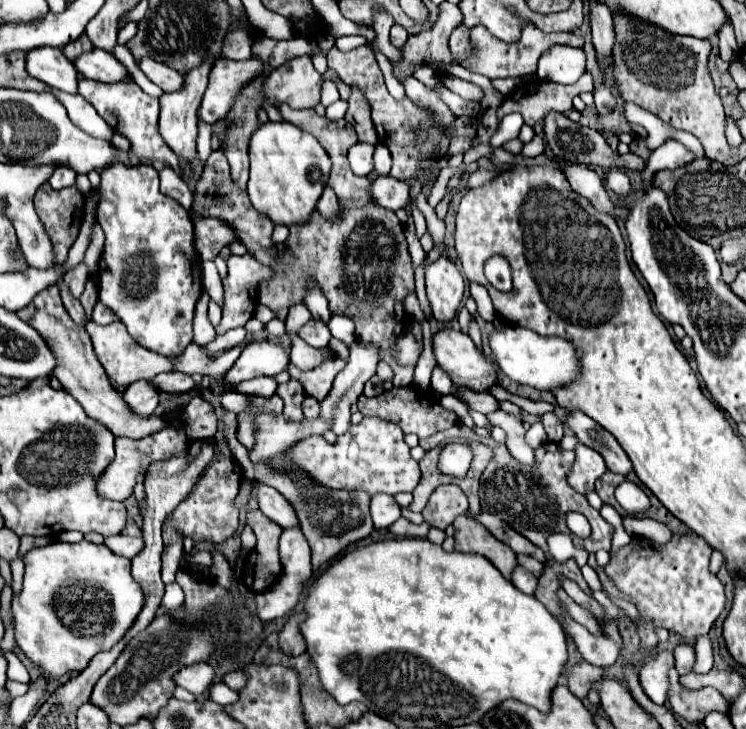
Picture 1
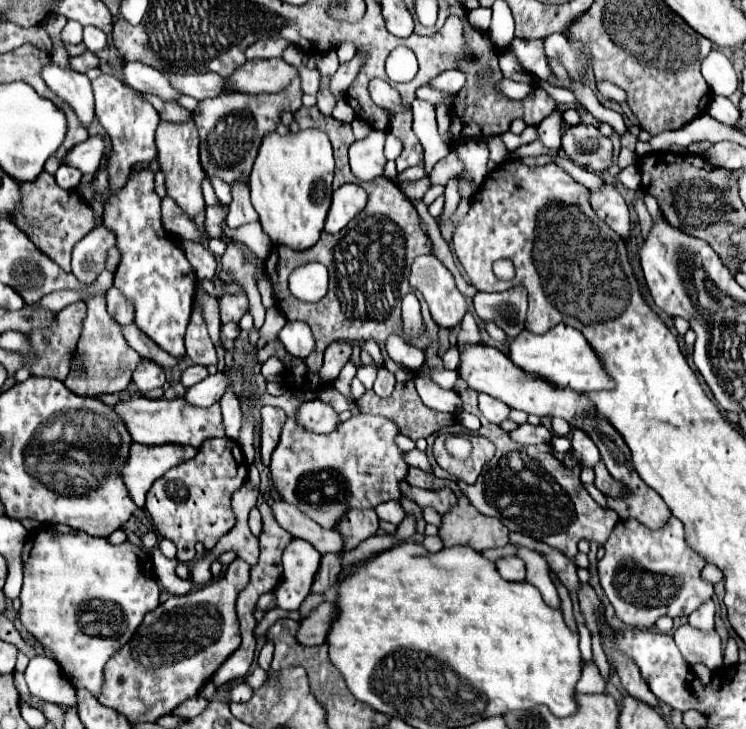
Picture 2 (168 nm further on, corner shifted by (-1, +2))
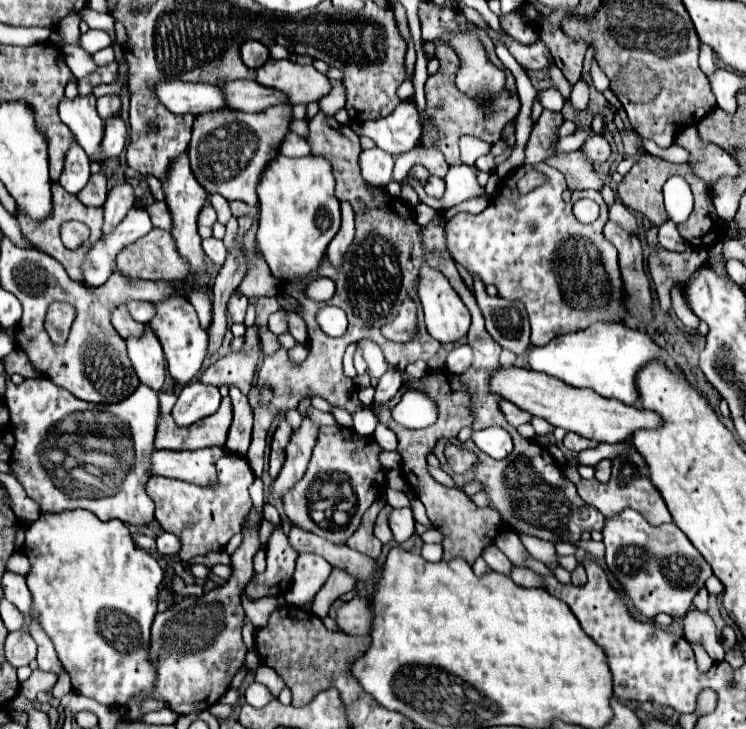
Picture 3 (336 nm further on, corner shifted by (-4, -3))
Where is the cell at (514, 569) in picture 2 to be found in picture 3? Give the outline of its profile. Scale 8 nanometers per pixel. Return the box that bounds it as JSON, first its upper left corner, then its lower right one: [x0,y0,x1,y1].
[482,544,512,574]

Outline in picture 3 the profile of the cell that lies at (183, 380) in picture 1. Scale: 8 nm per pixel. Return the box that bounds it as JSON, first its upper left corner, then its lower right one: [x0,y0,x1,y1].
[200,326,260,386]

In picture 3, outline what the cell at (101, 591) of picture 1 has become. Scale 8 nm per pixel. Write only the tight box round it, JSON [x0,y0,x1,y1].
[24,510,164,706]

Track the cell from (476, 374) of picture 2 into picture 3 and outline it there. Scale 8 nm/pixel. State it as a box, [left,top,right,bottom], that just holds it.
[490,368,664,442]

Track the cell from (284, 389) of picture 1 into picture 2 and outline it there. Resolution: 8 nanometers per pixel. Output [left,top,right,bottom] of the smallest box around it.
[269,413,409,529]

